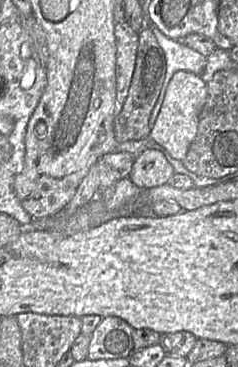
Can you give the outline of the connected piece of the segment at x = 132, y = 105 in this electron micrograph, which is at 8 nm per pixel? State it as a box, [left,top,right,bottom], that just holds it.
[114,26,166,142]

